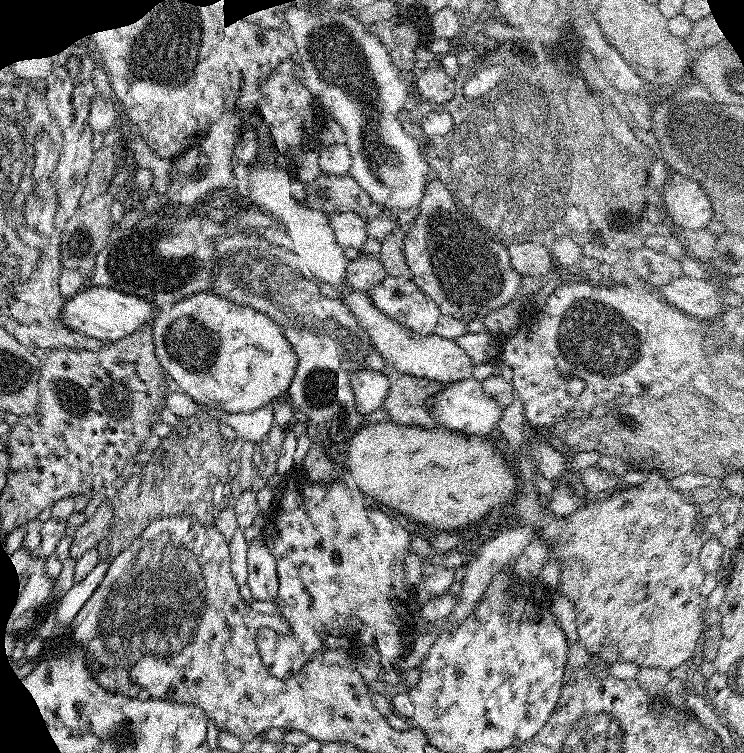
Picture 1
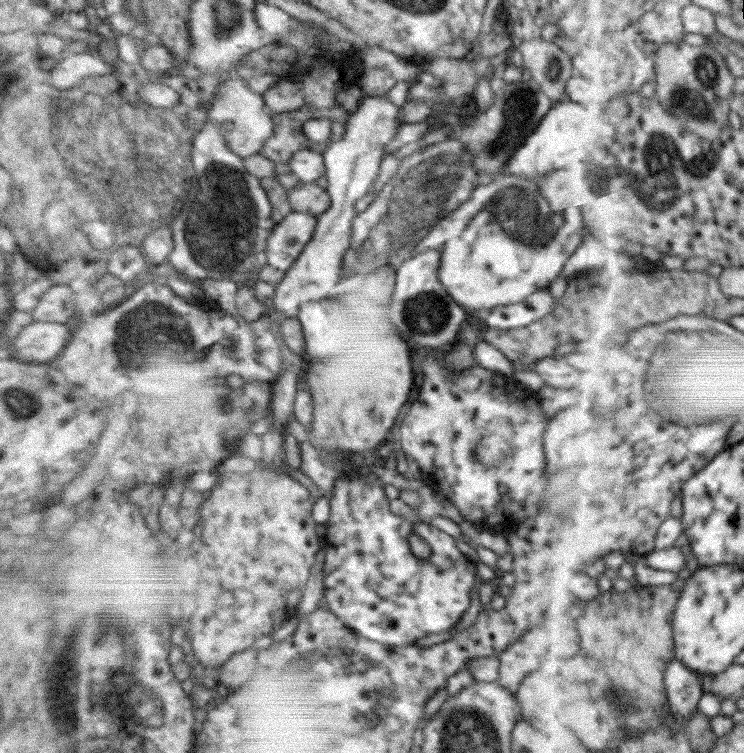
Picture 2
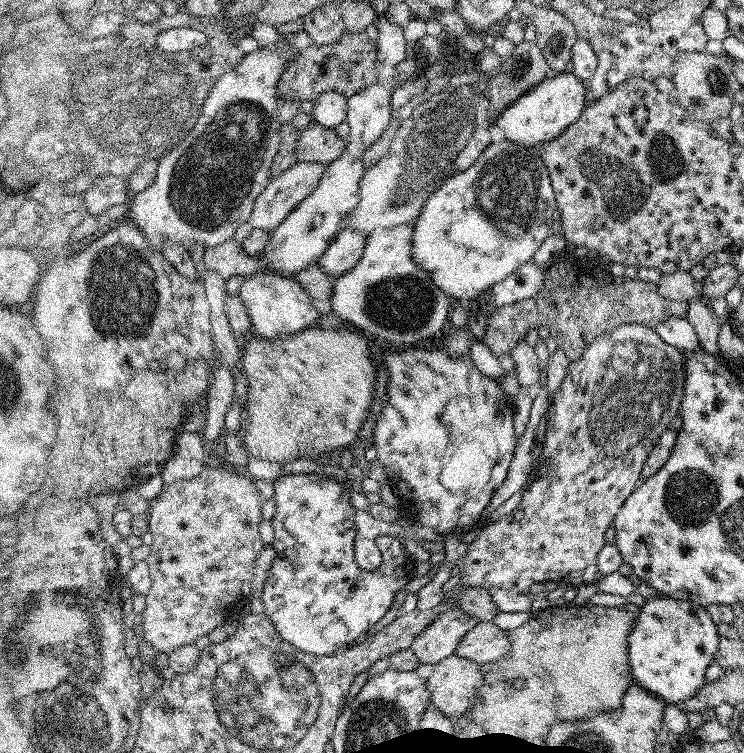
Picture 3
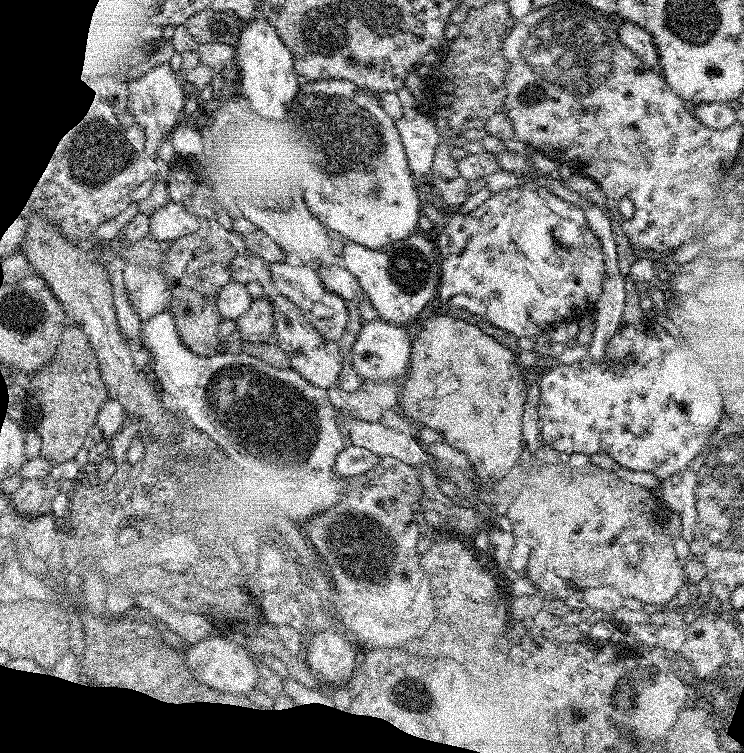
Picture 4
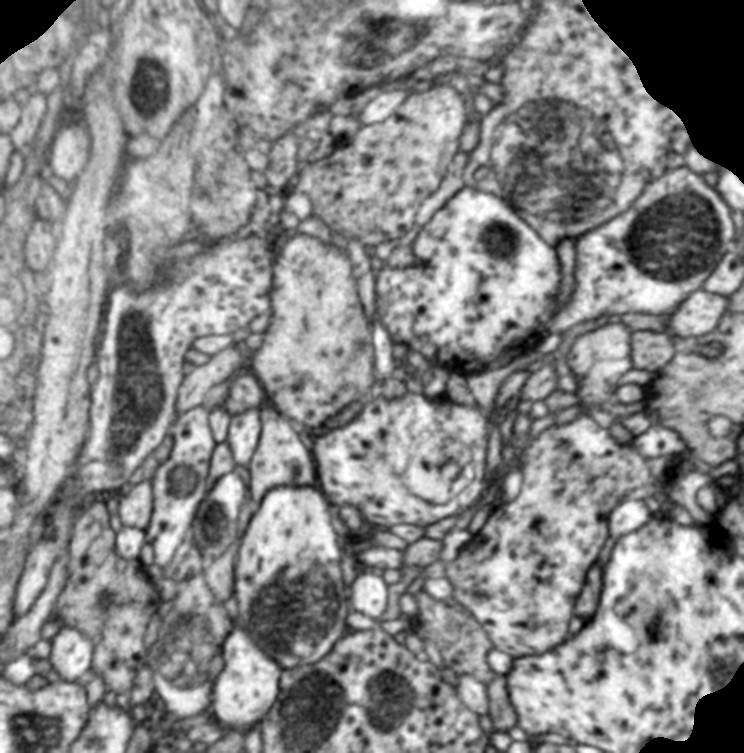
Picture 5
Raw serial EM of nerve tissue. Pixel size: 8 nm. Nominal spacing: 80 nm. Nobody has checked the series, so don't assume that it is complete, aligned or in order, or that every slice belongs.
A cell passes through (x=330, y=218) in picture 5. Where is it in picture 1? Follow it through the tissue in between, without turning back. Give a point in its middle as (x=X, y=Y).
(x=628, y=544)

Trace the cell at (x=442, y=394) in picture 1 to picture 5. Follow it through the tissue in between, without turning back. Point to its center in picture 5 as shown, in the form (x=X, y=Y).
(x=243, y=437)

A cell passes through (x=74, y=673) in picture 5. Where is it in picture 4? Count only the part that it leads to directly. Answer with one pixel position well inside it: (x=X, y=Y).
(x=173, y=222)

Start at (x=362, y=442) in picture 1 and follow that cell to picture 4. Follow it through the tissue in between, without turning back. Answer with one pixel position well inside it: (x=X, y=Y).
(x=462, y=383)

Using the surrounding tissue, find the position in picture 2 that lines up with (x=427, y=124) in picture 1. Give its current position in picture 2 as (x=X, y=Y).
(x=179, y=94)

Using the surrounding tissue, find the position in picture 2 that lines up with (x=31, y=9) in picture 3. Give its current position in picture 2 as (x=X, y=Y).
(x=5, y=58)

